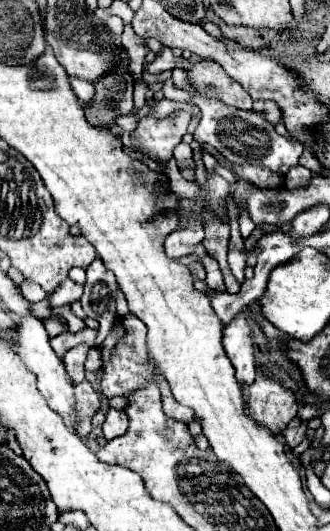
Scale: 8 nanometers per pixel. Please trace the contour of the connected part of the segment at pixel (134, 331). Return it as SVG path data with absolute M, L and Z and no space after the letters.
M134 315L124 317L122 321L118 321L114 325L114 329L110 331L108 339L102 343L100 347L102 353L102 369L104 369L104 377L100 381L100 389L106 397L114 397L114 395L128 395L132 391L136 391L138 387L146 385L148 381L156 381L160 385L162 391L162 403L164 403L164 413L168 413L168 417L176 419L176 421L184 421L190 423L194 419L192 409L180 405L170 391L170 385L166 383L164 375L160 371L156 371L156 367L152 365L152 361L148 361L148 349L146 349L146 325L136 319Z

